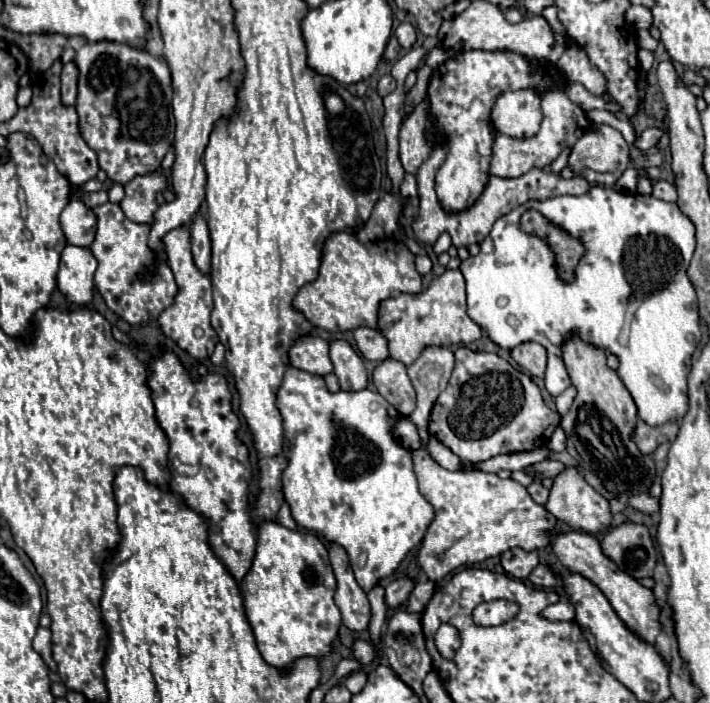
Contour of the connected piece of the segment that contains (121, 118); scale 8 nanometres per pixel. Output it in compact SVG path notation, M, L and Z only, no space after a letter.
M115 42L85 44L77 50L73 62L79 68L79 94L75 104L79 114L79 130L85 142L97 152L99 168L105 170L107 176L117 184L127 184L135 176L155 172L159 164L143 166L141 158L147 154L155 154L157 162L161 162L173 144L175 118L171 112L173 88L171 88L169 66L145 50L137 50L127 44L115 44Z

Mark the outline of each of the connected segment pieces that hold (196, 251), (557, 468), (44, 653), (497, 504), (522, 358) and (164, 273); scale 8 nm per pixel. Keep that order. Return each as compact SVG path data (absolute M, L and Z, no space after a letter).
M197 214L195 222L191 224L191 252L193 252L193 260L195 266L209 276L211 270L211 240L209 240L209 230L207 230L207 222L201 214Z
M543 460L543 462L535 464L535 466L531 466L529 470L533 470L533 472L539 474L539 476L553 478L553 476L557 476L557 474L563 470L563 464L561 464L561 462L553 462L553 460Z
M39 628L37 636L33 640L33 648L41 654L41 658L53 658L51 656L51 630L49 628Z
M427 448L413 450L415 474L419 480L419 492L435 508L435 518L419 548L419 564L431 582L441 582L451 570L463 564L475 564L493 556L501 556L511 548L541 550L551 544L557 518L541 504L537 504L527 490L497 474L481 470L451 472L439 466L427 452Z
M525 342L511 350L511 358L530 376L543 376L547 354L545 348L537 342Z
M107 202L92 209L97 216L97 236L91 244L91 252L99 266L95 272L95 286L105 298L107 306L129 324L141 324L153 320L165 310L177 294L177 284L165 260L159 262L155 278L141 282L141 268L153 260L153 252L147 248L149 224L135 224L125 218L119 204Z

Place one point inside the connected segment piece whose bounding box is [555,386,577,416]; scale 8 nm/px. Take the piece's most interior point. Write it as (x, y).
(564, 401)

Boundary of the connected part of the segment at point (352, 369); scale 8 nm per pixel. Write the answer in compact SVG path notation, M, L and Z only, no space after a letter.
M337 340L331 344L331 360L335 366L335 376L339 378L341 390L359 392L367 388L367 372L359 354L345 342Z

